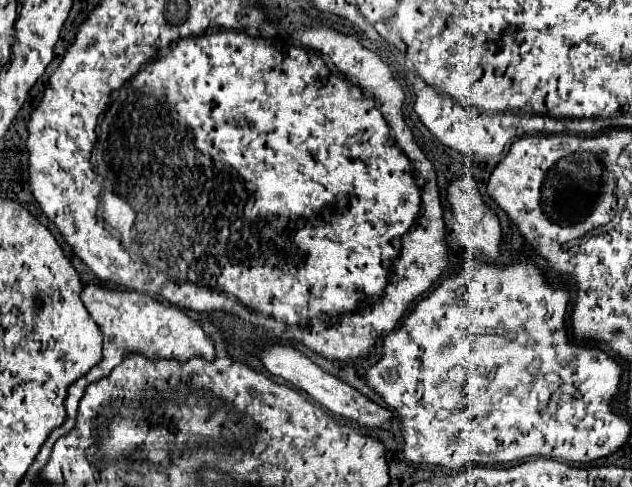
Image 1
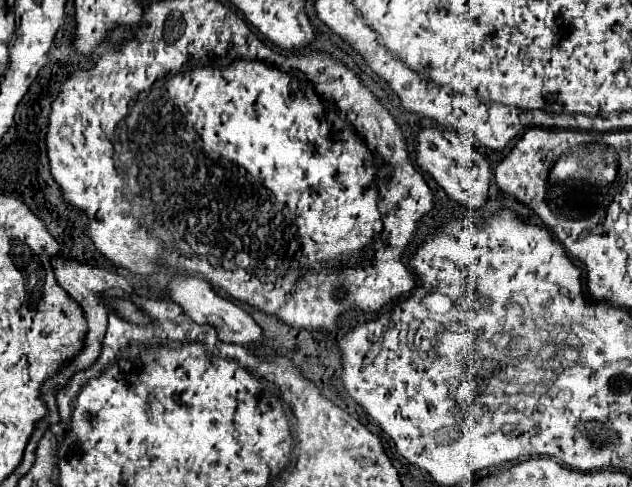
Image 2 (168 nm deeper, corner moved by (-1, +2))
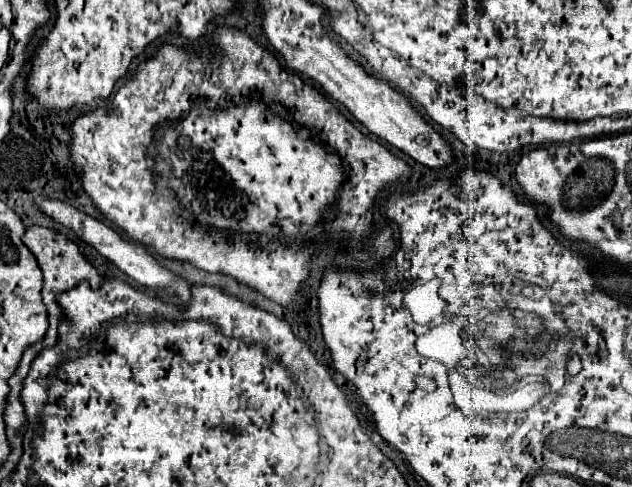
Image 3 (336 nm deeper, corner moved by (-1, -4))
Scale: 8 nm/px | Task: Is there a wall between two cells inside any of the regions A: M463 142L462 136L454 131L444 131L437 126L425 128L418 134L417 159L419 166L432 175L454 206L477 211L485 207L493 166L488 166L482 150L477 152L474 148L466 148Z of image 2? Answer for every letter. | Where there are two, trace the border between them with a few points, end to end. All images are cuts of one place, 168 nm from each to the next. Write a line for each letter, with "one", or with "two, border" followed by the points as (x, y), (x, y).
A: one

